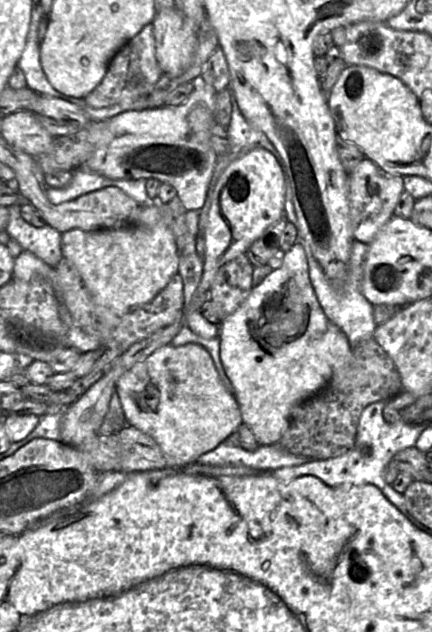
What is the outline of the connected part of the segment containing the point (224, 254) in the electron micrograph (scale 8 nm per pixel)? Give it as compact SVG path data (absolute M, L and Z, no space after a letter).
M254 148L239 156L226 167L219 179L214 183L205 233L203 275L196 292L193 294L193 298L196 293L197 296L203 296L203 303L205 304L208 290L218 270L225 263L241 254L247 253L251 244L265 230L284 216L285 192L286 178L284 170L276 157L264 148Z

